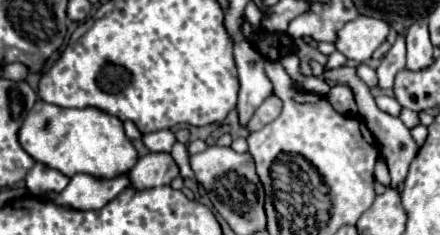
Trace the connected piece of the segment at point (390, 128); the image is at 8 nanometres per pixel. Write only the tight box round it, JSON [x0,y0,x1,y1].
[324,66,418,188]

